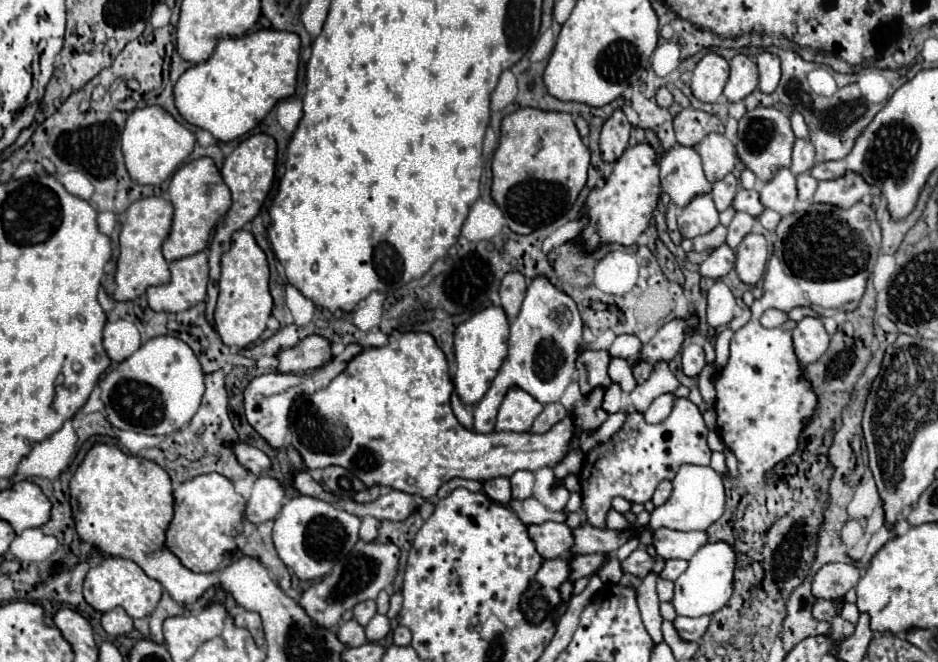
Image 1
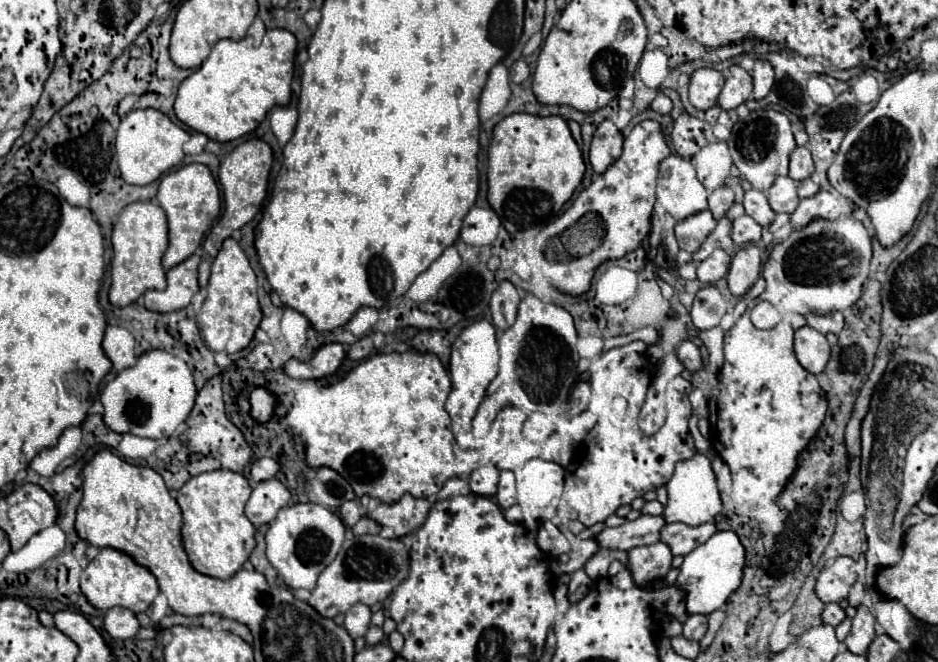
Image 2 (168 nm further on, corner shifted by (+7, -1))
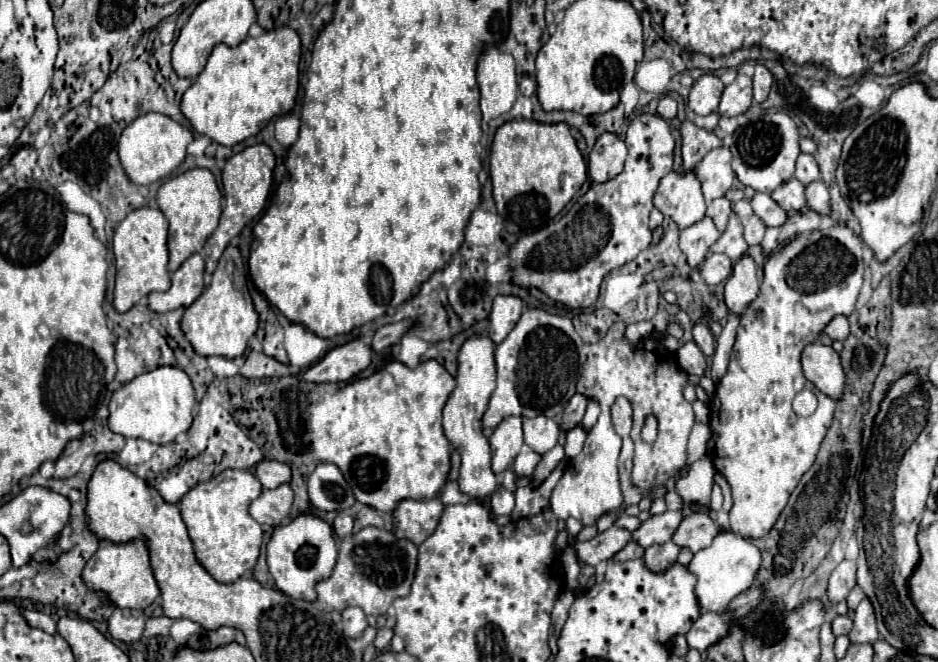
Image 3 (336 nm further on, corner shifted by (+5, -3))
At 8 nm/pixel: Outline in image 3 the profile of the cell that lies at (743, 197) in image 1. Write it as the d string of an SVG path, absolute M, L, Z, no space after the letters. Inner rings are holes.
M755 193L755 197L751 199L751 207L753 213L767 225L767 227L779 227L785 223L787 213L771 199L771 195L767 193Z

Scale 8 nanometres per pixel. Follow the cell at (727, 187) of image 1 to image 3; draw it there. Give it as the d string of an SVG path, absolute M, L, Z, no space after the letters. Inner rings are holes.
M719 197L719 199L715 199L715 201L709 201L709 203L707 203L707 215L713 219L715 227L717 227L719 231L723 231L725 225L727 225L727 219L729 219L729 215L731 215L731 203L729 203L729 199Z

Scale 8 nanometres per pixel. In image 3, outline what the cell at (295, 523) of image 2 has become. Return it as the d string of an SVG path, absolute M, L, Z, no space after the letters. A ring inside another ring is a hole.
M299 515L289 525L275 527L267 543L267 565L279 591L293 599L315 601L315 585L327 579L337 561L337 537L333 527L317 515Z

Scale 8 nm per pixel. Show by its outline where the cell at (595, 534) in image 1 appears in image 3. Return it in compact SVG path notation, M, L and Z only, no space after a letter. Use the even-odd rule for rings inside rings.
M665 511L661 515L653 515L631 533L631 539L643 549L653 543L665 543L671 539L681 519L683 519L681 511Z

